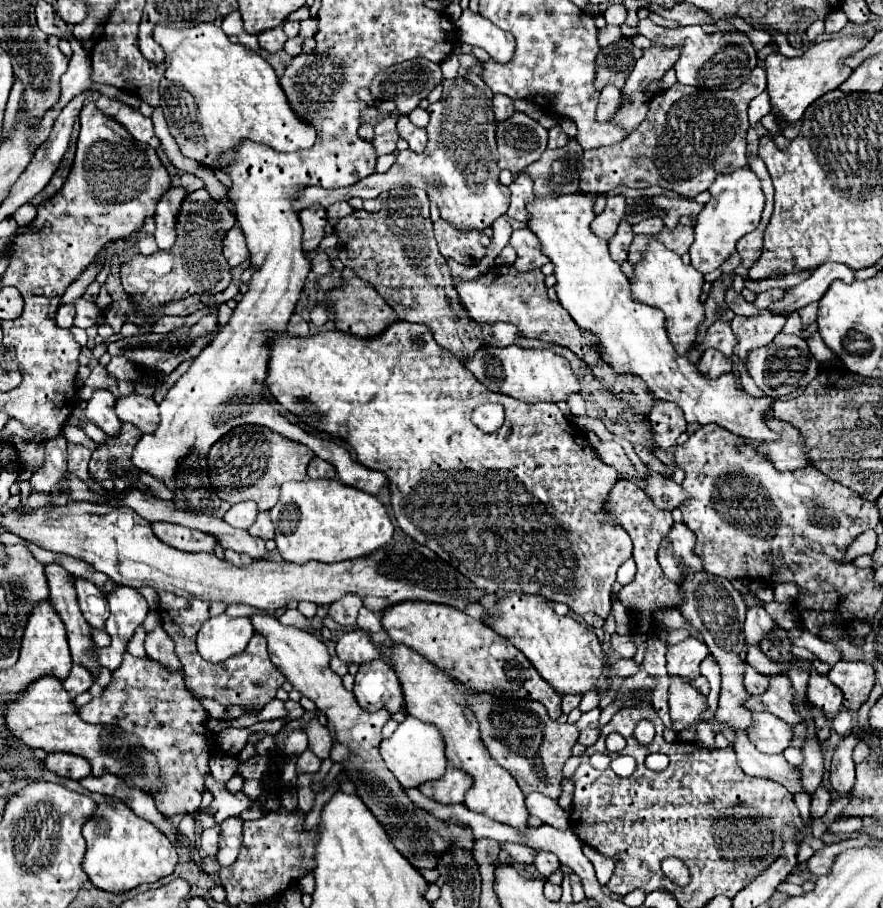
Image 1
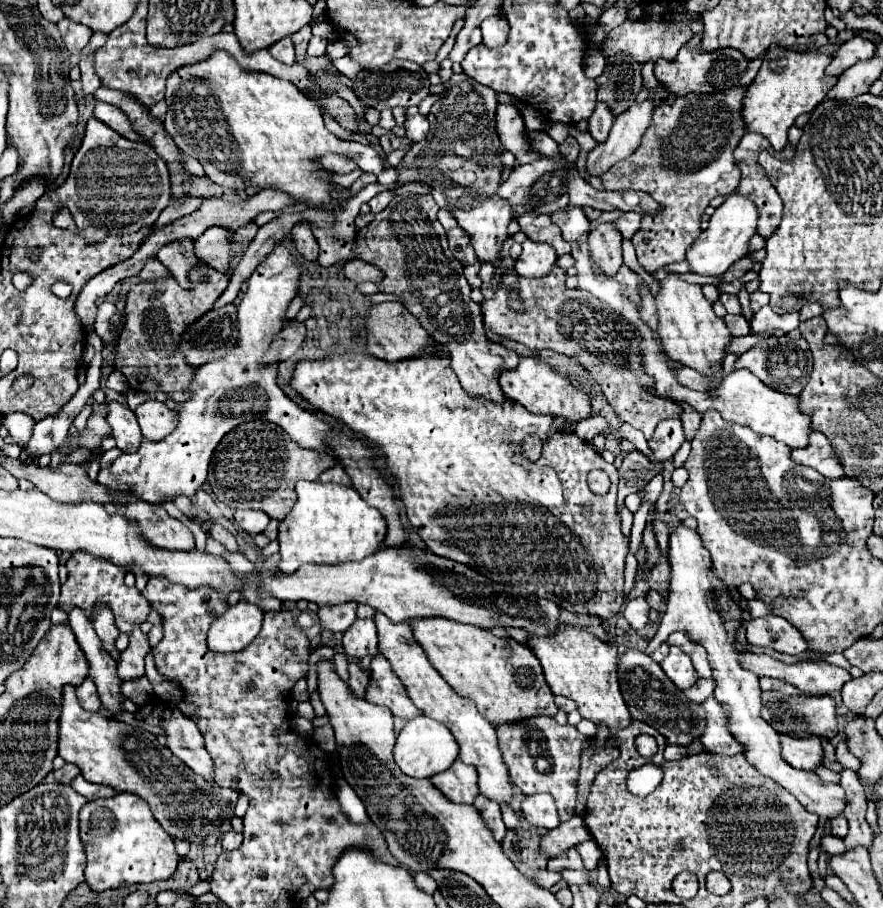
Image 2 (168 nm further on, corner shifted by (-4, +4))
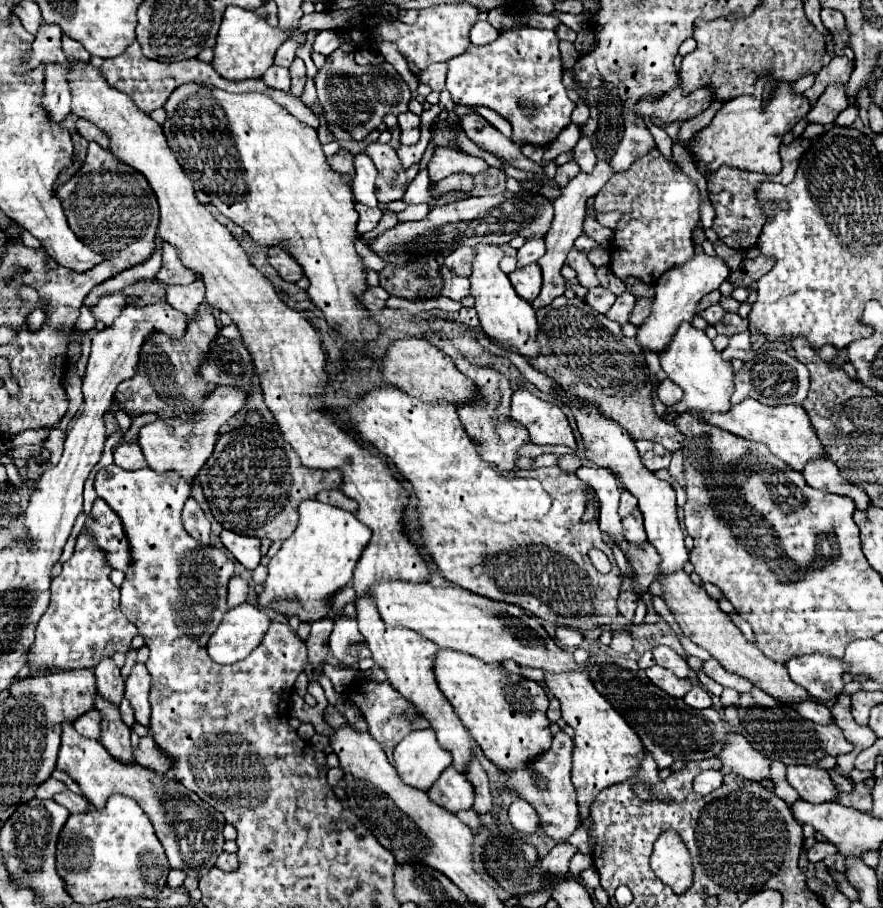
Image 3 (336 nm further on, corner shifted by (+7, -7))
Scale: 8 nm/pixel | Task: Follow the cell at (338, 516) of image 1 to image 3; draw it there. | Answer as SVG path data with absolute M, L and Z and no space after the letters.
M302 500L298 516L300 520L294 534L282 542L276 556L268 562L268 578L264 592L258 596L258 604L284 616L296 614L300 620L312 622L324 618L328 598L338 588L352 582L352 572L366 550L372 532L348 510L318 500Z

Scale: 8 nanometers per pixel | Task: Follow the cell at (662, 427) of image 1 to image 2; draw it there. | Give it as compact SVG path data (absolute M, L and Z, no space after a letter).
M667 419L667 421L661 421L657 425L657 429L649 441L649 447L653 449L653 453L659 461L667 461L679 451L683 441L685 441L685 435L683 435L681 421Z

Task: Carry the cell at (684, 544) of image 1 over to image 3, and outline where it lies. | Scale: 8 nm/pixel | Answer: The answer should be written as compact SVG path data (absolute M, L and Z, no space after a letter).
M634 510L630 516L622 518L624 524L624 536L634 544L634 546L644 546L648 542L646 532L644 532L644 520L642 520L642 512Z

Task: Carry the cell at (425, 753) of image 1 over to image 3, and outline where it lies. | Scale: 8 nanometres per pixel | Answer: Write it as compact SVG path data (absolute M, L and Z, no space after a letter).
M432 728L410 732L394 748L394 768L400 780L418 790L428 790L450 764L452 756L440 748Z

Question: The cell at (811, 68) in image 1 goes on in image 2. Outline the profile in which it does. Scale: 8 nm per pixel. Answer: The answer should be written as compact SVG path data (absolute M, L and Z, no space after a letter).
M771 47L755 81L747 87L741 115L745 117L745 129L757 131L769 139L775 151L783 151L787 145L787 131L795 119L803 113L811 113L837 83L837 77L825 77L825 67L831 63L831 55L821 51L795 53L781 47Z

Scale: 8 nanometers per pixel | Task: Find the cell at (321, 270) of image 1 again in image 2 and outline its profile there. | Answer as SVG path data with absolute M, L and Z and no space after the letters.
M347 261L343 265L343 271L345 271L345 277L355 281L355 283L363 283L363 281L373 281L373 283L379 283L383 279L381 271L377 271L373 265L365 263L365 261Z

